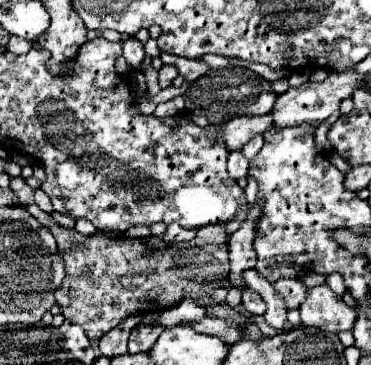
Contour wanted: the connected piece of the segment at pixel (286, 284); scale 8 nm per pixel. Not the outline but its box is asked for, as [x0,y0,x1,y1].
[274,278,308,308]

